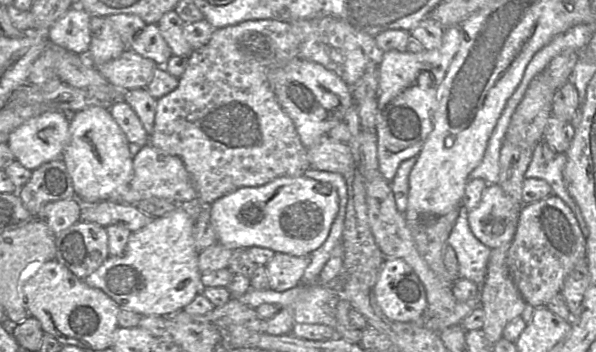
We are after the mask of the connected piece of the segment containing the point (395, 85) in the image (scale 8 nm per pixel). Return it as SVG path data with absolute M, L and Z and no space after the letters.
M460 26L443 32L442 44L420 53L396 50L382 52L378 64L379 95L376 114L377 158L379 170L390 183L400 163L418 156L433 129L438 92L462 40Z

